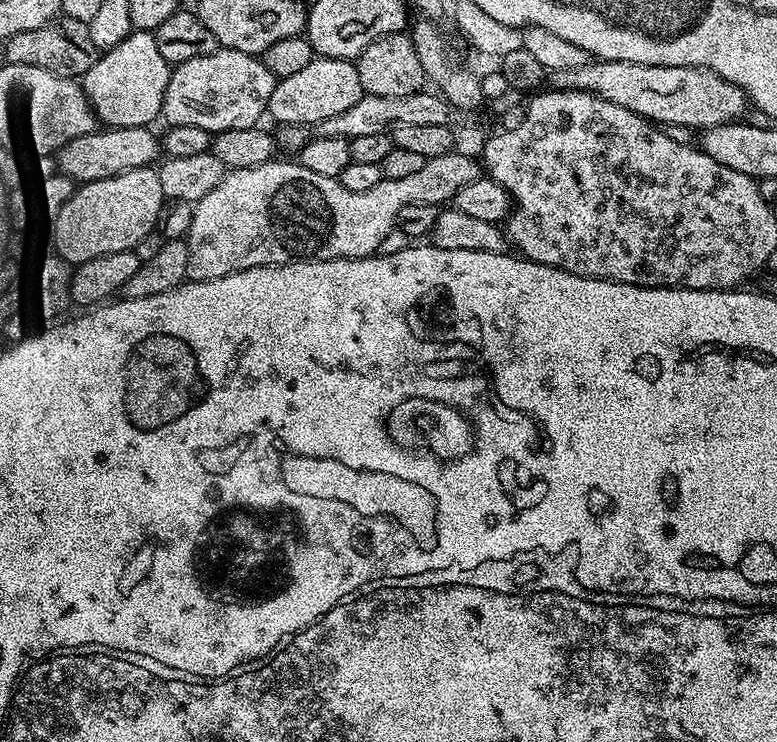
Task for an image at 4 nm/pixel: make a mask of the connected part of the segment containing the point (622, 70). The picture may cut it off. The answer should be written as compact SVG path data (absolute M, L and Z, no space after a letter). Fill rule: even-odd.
M590 60L586 66L576 70L556 71L549 75L549 85L555 91L578 89L579 92L594 93L604 101L622 106L644 119L650 119L659 125L685 125L693 130L703 130L714 126L731 124L739 121L746 108L747 96L733 83L726 82L720 75L714 74L707 68L694 67L656 67L645 64L630 63L625 60Z

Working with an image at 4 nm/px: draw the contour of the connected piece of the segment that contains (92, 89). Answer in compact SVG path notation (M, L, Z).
M134 30L122 42L118 42L118 46L107 49L100 59L94 62L92 69L82 78L82 87L88 93L92 107L96 109L96 119L101 125L112 128L142 128L151 125L151 120L163 113L169 75L170 65L166 58L162 58L155 35Z

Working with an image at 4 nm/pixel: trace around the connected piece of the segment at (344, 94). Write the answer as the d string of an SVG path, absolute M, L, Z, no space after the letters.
M316 56L310 66L300 72L290 74L290 78L276 81L274 94L270 96L267 115L277 120L277 125L299 124L301 126L319 126L324 120L334 118L354 102L363 98L362 78L358 78L358 70L351 60Z

